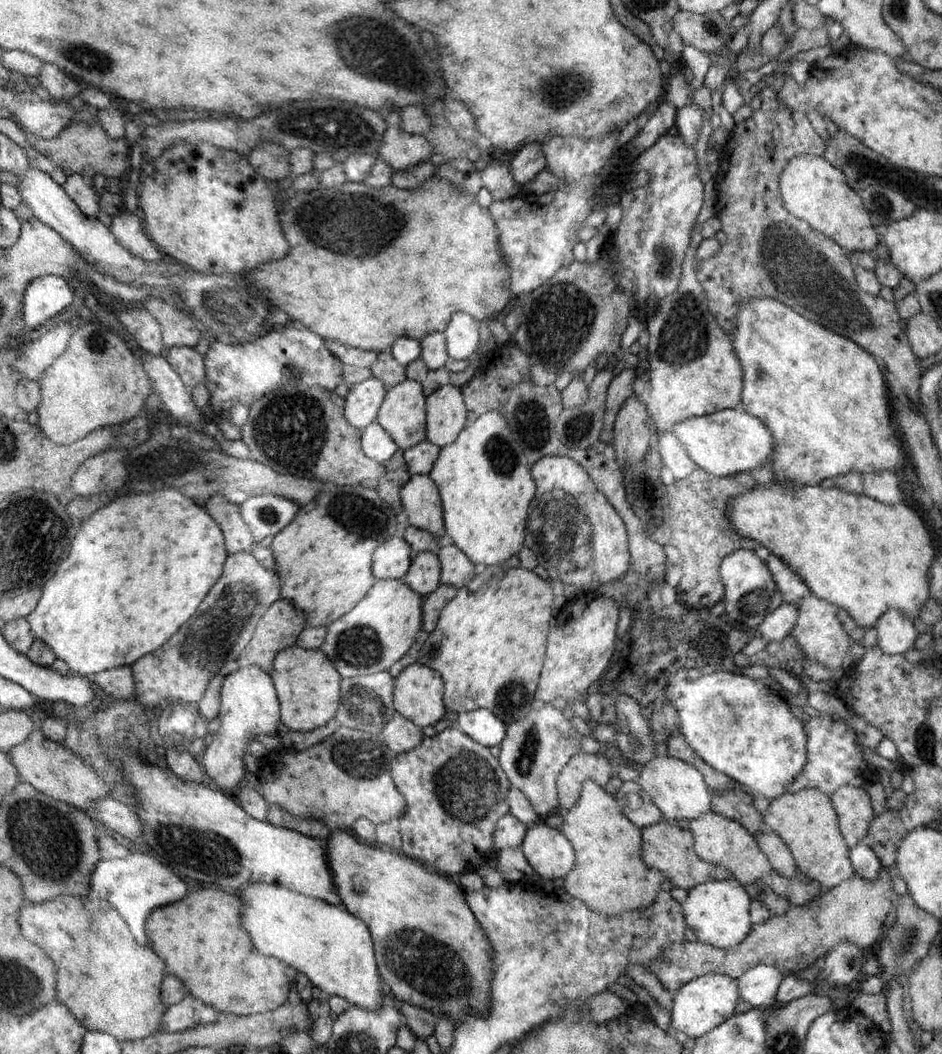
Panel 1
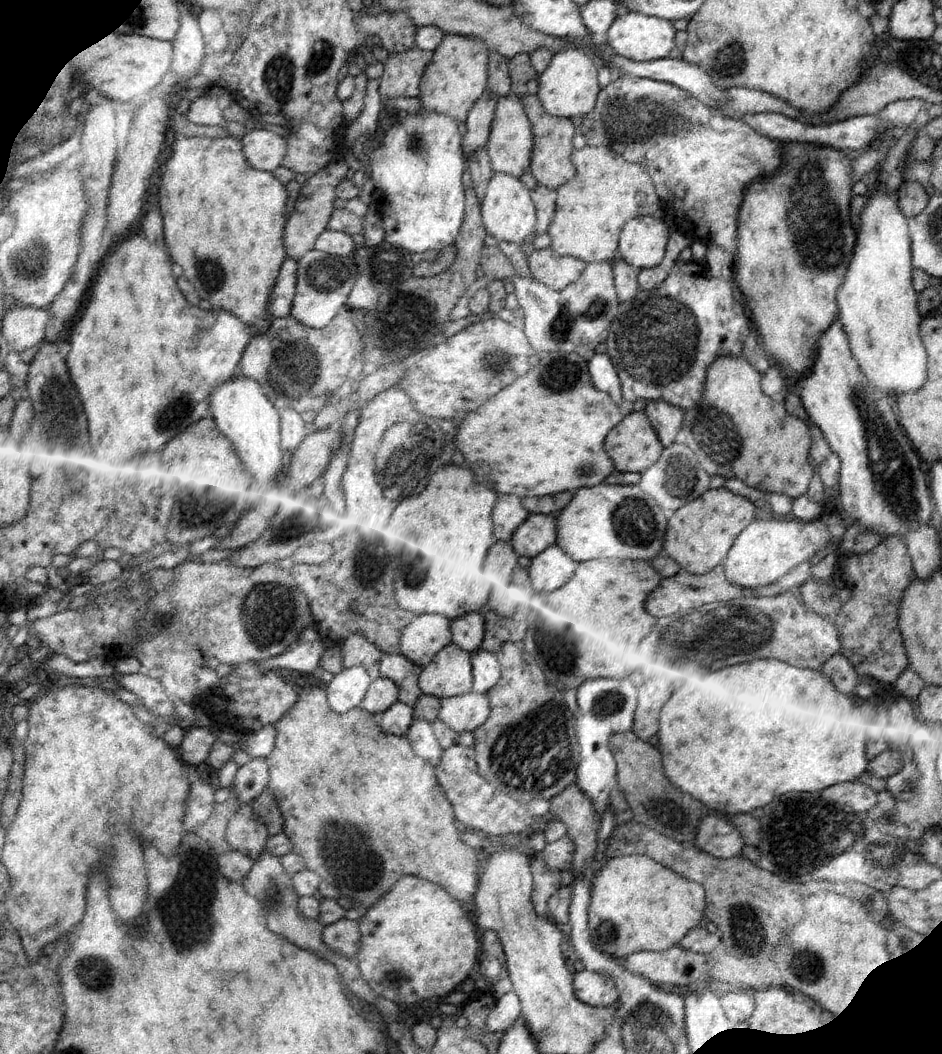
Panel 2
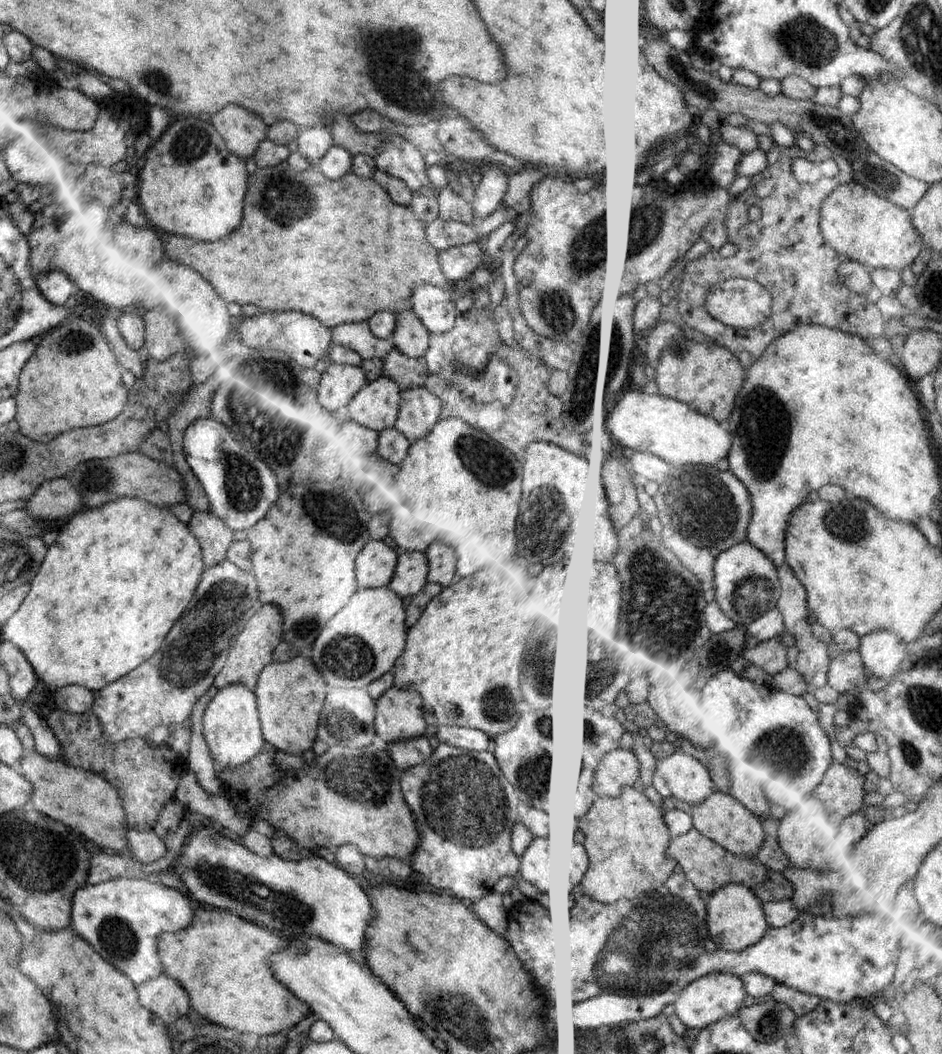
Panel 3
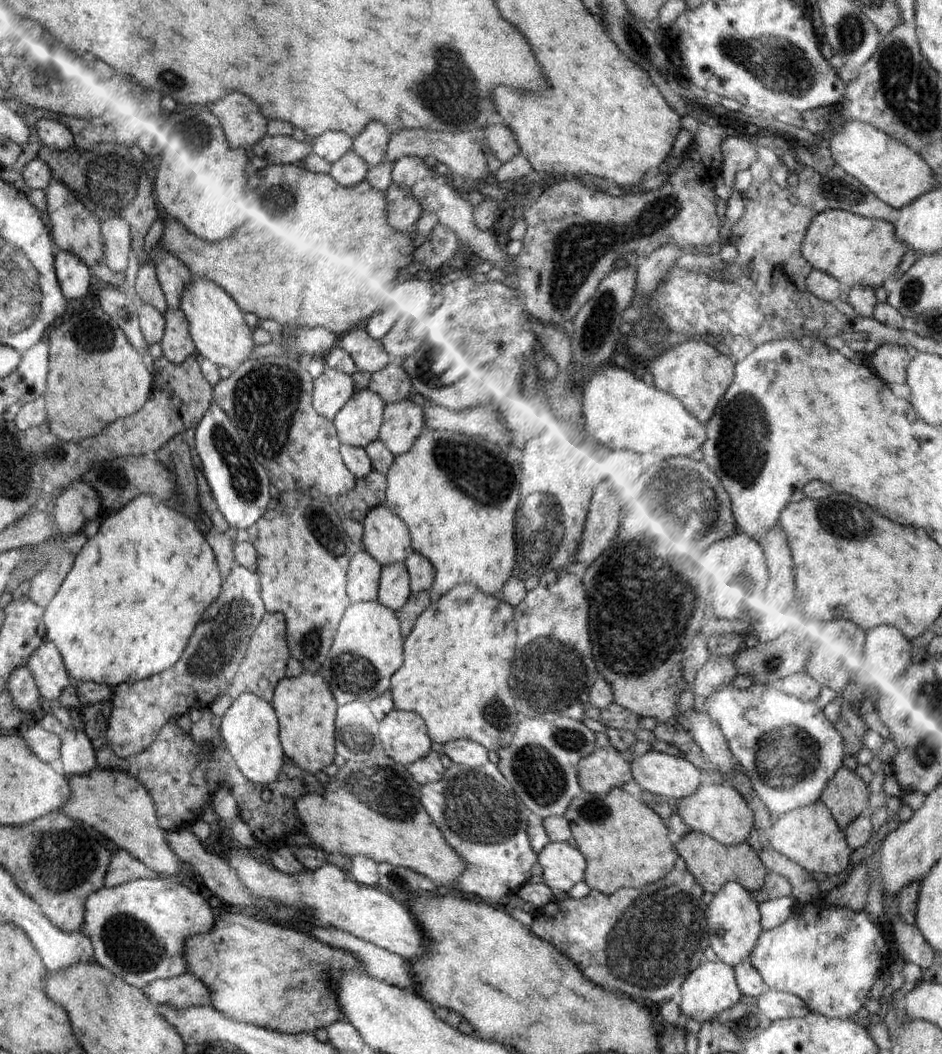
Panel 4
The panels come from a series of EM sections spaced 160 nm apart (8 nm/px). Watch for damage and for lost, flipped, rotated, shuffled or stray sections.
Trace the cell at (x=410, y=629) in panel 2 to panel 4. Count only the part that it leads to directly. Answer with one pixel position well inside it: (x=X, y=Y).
(x=404, y=421)

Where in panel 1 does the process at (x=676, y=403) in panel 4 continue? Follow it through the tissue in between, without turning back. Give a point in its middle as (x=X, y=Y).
(x=730, y=442)

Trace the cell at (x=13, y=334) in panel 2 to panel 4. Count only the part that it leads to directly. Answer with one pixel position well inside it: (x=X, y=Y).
(x=890, y=361)

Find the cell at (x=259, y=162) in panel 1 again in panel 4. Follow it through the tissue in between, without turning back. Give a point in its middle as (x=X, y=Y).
(x=244, y=127)

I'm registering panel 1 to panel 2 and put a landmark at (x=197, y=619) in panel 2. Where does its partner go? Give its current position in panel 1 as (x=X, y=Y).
(x=611, y=257)

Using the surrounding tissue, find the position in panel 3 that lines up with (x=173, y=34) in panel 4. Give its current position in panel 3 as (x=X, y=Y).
(x=167, y=44)

